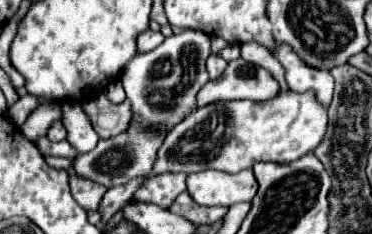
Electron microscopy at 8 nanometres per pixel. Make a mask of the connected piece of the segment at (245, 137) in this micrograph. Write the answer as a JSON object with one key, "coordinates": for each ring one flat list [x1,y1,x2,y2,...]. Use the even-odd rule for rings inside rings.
{"coordinates":[[280,90,276,98,266,102,252,100,228,100,212,102,194,110,182,120,164,140,154,172,202,172,206,168,224,170,236,174,252,168,256,162,294,162,304,154,316,150,326,134,328,108,318,102,314,92],[206,126,206,130,204,130]]}

